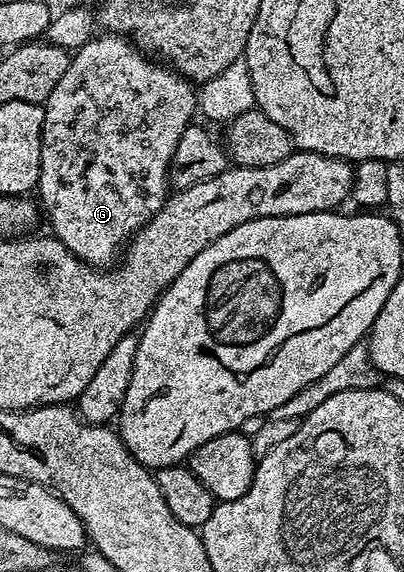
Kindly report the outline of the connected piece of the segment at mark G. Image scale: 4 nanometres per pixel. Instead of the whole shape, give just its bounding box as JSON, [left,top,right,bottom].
[35,33,198,269]

